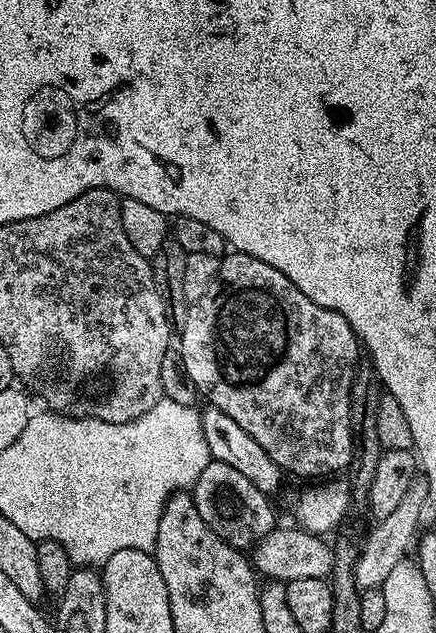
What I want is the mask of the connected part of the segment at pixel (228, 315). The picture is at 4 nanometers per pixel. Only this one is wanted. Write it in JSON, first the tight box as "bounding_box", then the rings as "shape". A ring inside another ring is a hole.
{"bounding_box":[177,251,361,479],"shape":[[[234,251],[228,252],[219,262],[217,279],[201,295],[201,299],[190,302],[185,319],[185,327],[177,337],[177,352],[183,357],[185,371],[189,371],[189,379],[199,388],[200,394],[210,404],[215,405],[229,419],[234,419],[251,438],[261,443],[265,455],[277,463],[284,474],[295,477],[315,477],[311,479],[327,479],[332,475],[339,475],[343,468],[350,466],[353,454],[357,449],[357,429],[353,424],[353,410],[351,408],[351,389],[355,385],[355,374],[360,368],[361,342],[356,337],[353,327],[337,311],[329,311],[329,307],[321,307],[309,299],[309,295],[301,295],[301,291],[277,267],[269,267],[269,263],[261,263],[261,259],[253,259],[253,255],[245,255]]]}

